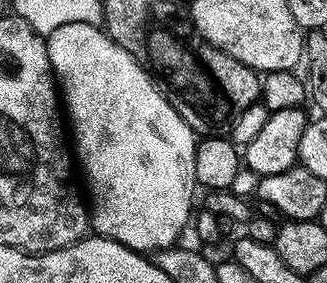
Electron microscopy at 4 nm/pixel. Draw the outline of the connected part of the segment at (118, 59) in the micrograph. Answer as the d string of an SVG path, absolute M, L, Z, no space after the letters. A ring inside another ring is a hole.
M67 23L58 29L54 29L46 36L48 44L48 56L52 62L52 73L56 76L59 90L62 92L62 103L66 108L66 119L70 124L70 139L74 144L74 155L78 160L78 167L84 170L88 178L88 187L92 190L90 195L90 227L99 238L113 239L123 247L129 247L132 251L141 253L155 253L163 251L165 247L171 247L177 242L176 239L184 231L184 226L189 226L194 215L192 198L198 192L196 174L194 173L194 157L196 156L196 144L198 136L196 132L182 121L182 117L168 103L168 96L160 90L151 75L140 66L126 49L122 49L113 39L109 37L99 26L90 23ZM60 35L72 35L72 39L64 39L64 47L60 47Z

